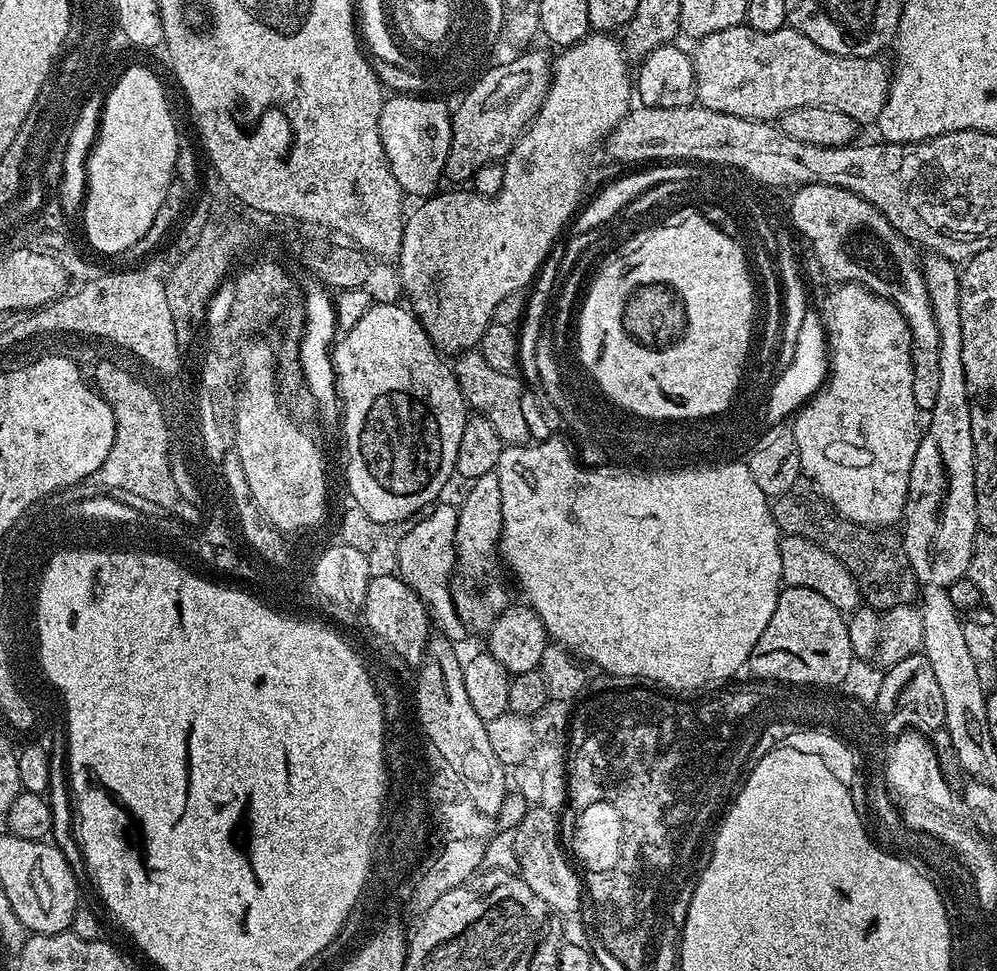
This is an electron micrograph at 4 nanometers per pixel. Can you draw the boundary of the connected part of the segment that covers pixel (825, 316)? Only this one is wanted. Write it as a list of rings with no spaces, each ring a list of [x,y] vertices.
[[[837,283],[836,288],[824,300],[824,305],[818,308],[821,322],[824,324],[825,338],[828,350],[828,373],[826,387],[816,392],[810,402],[804,404],[790,427],[794,438],[798,442],[798,458],[800,459],[801,473],[810,481],[813,488],[847,520],[855,524],[867,524],[873,530],[884,530],[901,519],[904,514],[904,503],[908,497],[910,486],[910,466],[914,466],[914,454],[918,450],[922,430],[916,421],[918,409],[914,402],[914,374],[912,373],[912,328],[910,321],[901,314],[896,304],[891,304],[886,298],[874,294],[862,284]]]

